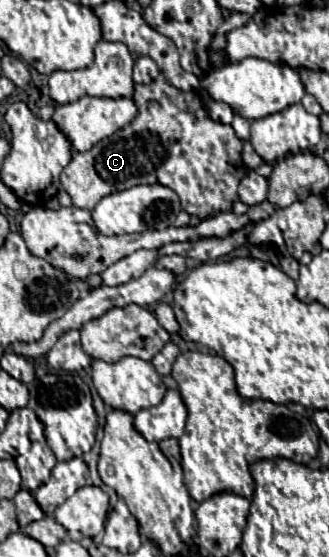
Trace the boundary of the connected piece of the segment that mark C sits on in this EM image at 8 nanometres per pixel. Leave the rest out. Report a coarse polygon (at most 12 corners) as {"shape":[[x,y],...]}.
{"shape":[[163,74],[61,172],[73,206],[163,184],[201,220],[247,168],[231,126]]}

